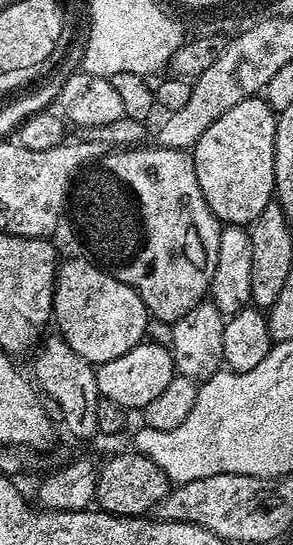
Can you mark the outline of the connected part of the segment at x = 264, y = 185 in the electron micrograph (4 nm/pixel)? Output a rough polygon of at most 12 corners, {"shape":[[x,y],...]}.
{"shape":[[244,98],[191,157],[218,222],[274,201],[277,114]]}

